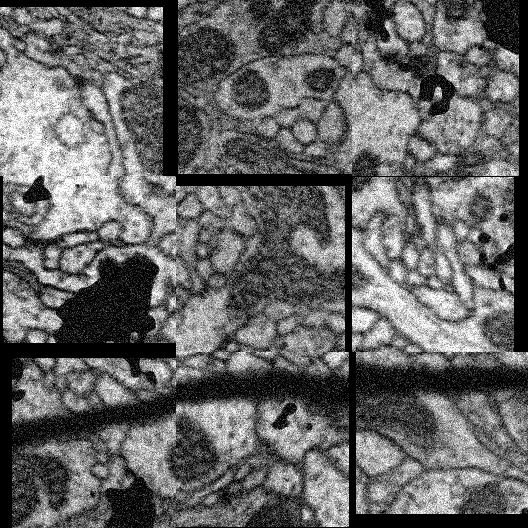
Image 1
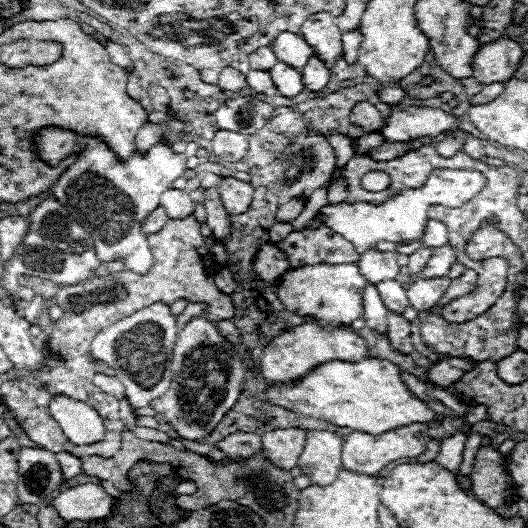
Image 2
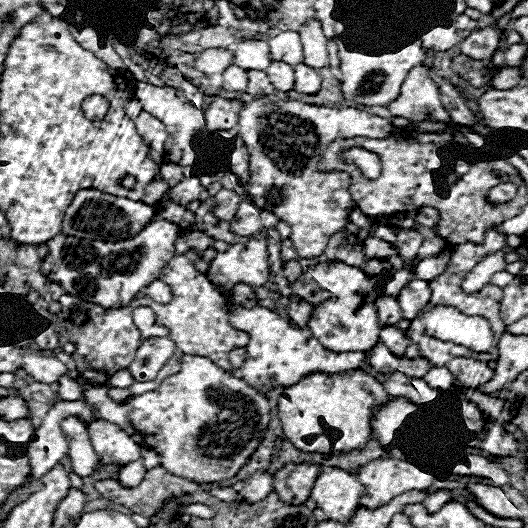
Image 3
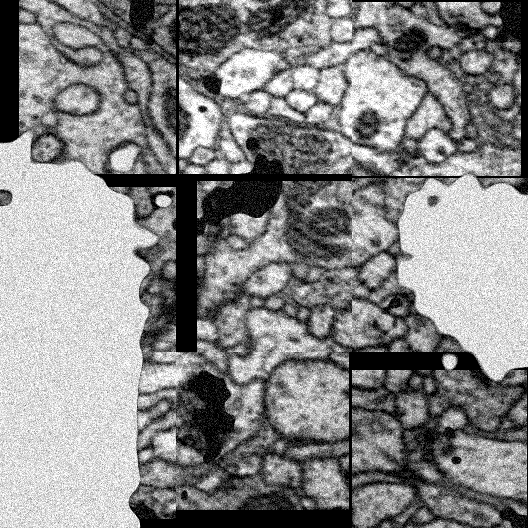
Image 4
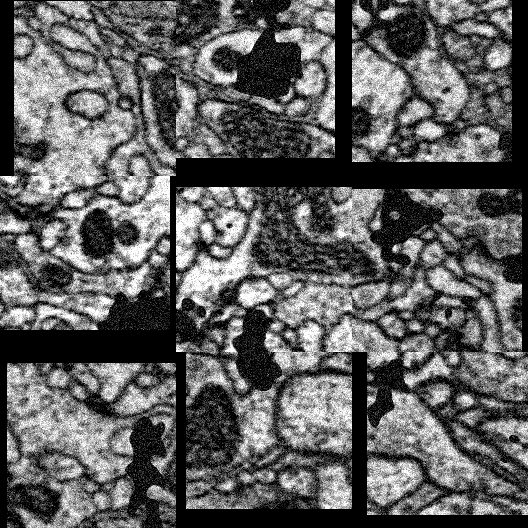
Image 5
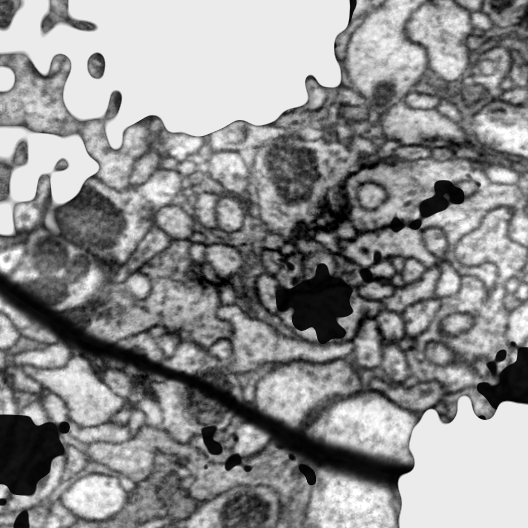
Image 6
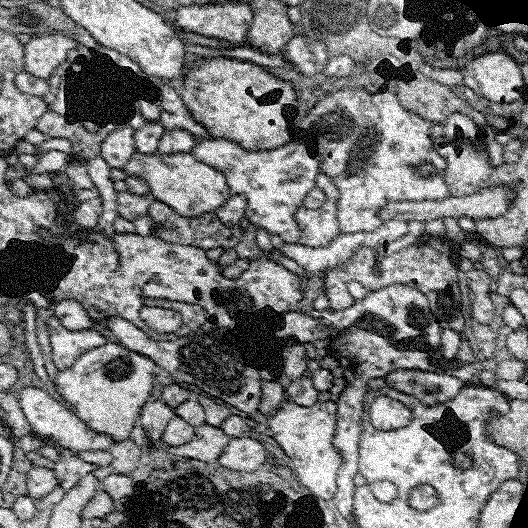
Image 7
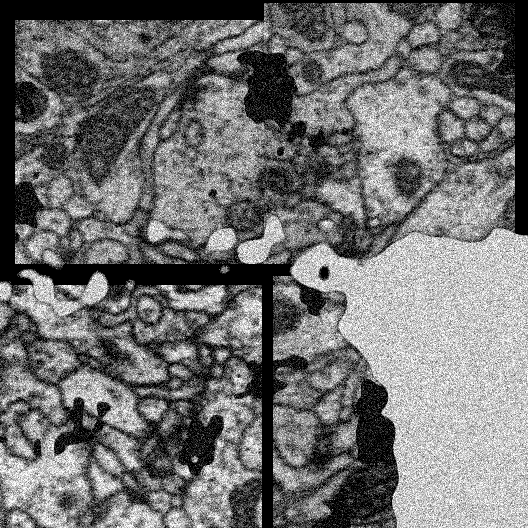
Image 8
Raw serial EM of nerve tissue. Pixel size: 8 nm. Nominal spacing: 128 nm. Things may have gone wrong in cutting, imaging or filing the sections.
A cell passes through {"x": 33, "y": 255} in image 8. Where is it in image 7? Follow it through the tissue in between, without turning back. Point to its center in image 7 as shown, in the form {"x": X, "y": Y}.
{"x": 292, "y": 328}

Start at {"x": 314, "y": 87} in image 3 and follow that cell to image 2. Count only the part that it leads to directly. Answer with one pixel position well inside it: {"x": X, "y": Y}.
{"x": 316, "y": 76}

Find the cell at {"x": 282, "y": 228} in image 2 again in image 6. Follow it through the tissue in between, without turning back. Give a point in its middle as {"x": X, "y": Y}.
{"x": 272, "y": 259}

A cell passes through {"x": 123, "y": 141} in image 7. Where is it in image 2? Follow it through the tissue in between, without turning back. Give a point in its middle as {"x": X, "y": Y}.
{"x": 424, "y": 294}

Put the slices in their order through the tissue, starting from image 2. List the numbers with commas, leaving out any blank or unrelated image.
2, 6, 3, 7, 4, 5, 1, 8

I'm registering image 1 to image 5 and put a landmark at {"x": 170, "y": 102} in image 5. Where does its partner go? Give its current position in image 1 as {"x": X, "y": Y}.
{"x": 144, "y": 122}

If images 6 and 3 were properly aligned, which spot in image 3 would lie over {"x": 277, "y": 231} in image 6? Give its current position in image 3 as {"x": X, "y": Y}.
{"x": 274, "y": 198}

